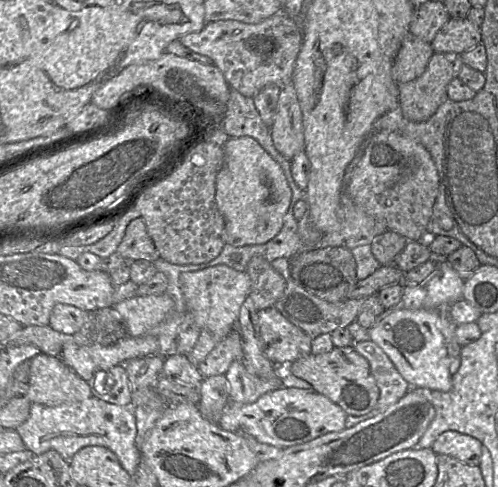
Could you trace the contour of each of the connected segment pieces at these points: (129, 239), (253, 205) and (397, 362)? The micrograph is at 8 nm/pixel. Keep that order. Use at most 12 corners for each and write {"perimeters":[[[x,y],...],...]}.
{"perimeters":[[[143,218],[128,224],[117,253],[128,262],[160,258]],[[229,137],[216,178],[224,239],[274,238],[292,191],[252,137]],[[385,310],[368,329],[410,387],[451,390],[437,311]]]}

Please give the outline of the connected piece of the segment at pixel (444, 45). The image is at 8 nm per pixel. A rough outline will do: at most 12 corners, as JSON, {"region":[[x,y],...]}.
{"region":[[450,18],[436,33],[435,53],[462,54],[481,42],[480,27]]}

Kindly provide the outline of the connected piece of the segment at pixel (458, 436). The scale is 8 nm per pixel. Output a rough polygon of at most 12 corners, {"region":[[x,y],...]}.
{"region":[[450,430],[431,449],[463,463],[478,465],[482,444]]}

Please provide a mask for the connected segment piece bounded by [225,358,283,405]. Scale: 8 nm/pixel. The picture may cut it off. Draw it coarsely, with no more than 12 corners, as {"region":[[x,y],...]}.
{"region":[[234,360],[225,377],[230,401],[256,402],[283,387],[279,377],[262,379]]}

